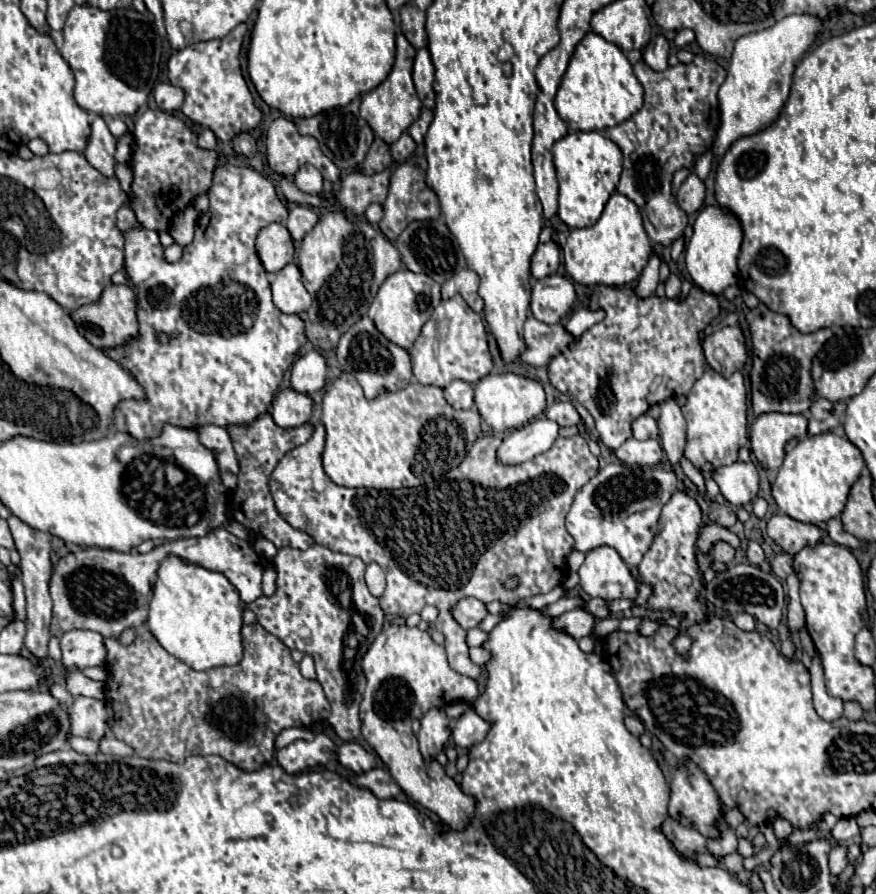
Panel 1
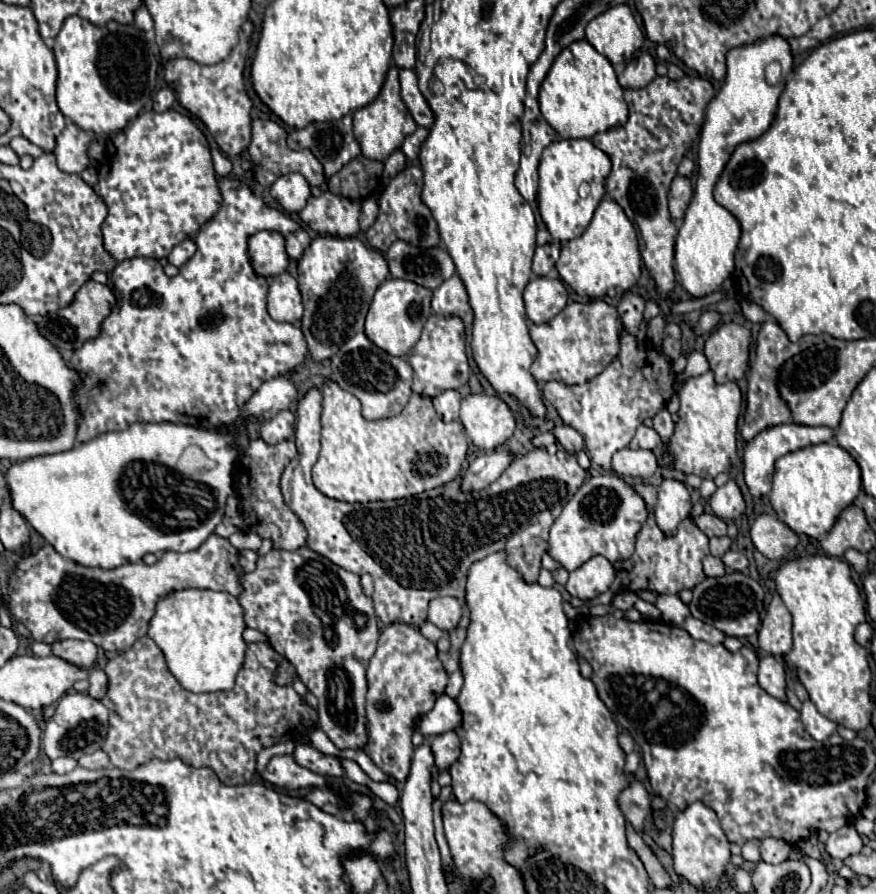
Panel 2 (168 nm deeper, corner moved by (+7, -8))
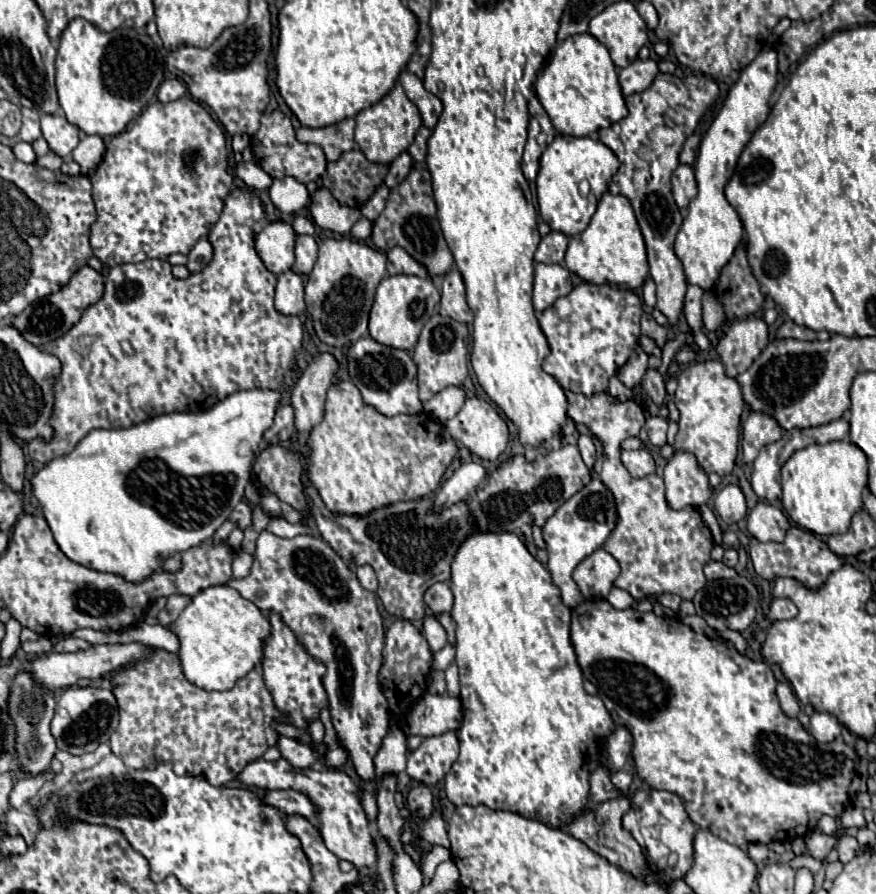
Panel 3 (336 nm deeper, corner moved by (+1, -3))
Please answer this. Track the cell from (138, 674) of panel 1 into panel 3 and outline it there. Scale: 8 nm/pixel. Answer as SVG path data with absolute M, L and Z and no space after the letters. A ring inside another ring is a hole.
M155 649L155 653L153 653L149 659L137 661L137 663L133 663L133 665L129 665L129 667L119 669L117 673L113 673L113 683L117 683L117 687L113 689L113 693L115 693L117 703L119 703L121 721L119 721L117 731L111 735L111 751L113 751L127 767L131 767L131 769L155 769L159 763L165 761L165 763L171 763L171 765L173 765L173 769L177 771L177 775L189 775L189 777L203 775L211 785L221 787L221 785L231 783L247 763L259 759L259 757L267 751L267 747L273 747L273 745L275 745L279 733L271 727L271 719L279 719L279 721L287 723L287 721L283 719L283 715L275 709L275 703L273 703L273 699L271 699L271 695L269 695L269 691L267 691L267 687L265 687L265 683L263 683L261 665L257 665L249 675L245 675L243 679L239 679L239 681L235 683L233 689L229 689L229 691L211 691L211 693L207 693L205 689L199 689L199 687L195 687L193 683L187 681L187 677L183 675L179 657L177 657L175 653L167 653L167 651L163 651L163 649Z

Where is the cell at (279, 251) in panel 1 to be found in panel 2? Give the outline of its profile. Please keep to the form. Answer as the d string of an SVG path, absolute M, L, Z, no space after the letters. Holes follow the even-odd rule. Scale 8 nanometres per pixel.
M257 232L249 238L249 258L253 270L263 276L277 276L287 270L289 256L285 252L285 238L279 232Z

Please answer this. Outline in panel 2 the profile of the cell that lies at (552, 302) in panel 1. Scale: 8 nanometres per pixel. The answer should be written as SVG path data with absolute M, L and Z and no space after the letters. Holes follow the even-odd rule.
M533 278L525 288L527 316L535 324L553 320L567 306L567 288L561 280Z

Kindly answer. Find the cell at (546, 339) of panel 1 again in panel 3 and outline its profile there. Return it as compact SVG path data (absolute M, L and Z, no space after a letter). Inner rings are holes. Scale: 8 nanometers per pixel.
M583 281L539 317L539 325L551 347L543 369L573 393L583 393L585 397L605 393L609 379L627 363L639 341L641 315L641 299L633 291L617 289L609 283L595 285Z

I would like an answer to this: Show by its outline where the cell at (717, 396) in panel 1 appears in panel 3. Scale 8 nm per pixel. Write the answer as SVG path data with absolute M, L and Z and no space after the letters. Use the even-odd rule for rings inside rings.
M719 359L695 361L677 377L675 405L679 409L679 431L675 435L675 447L693 453L705 473L729 475L737 457L739 427L745 407L739 383L725 375L725 367Z

